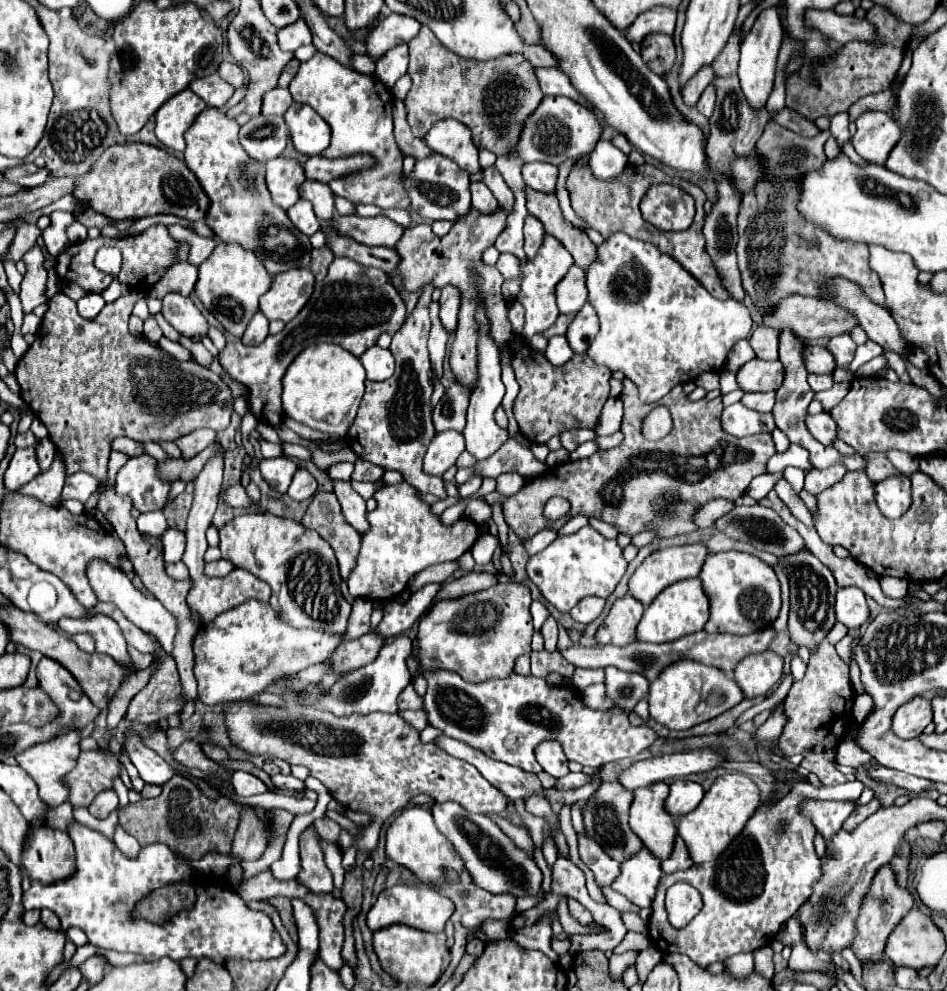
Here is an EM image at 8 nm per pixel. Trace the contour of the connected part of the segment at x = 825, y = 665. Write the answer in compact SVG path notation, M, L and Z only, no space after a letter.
M825 638L809 656L807 662L807 672L803 680L793 682L787 704L785 704L785 714L789 718L783 734L781 734L781 744L779 750L783 754L803 754L801 766L807 768L809 772L815 772L817 778L825 786L833 784L843 784L854 778L850 775L841 774L837 770L837 746L843 740L847 722L851 718L851 708L853 708L855 692L849 682L849 668L847 664L837 656L835 646Z

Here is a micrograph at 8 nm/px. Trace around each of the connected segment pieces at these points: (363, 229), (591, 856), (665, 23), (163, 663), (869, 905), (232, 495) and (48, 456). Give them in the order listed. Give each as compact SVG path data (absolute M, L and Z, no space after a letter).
M341 216L333 220L335 228L351 236L353 240L367 244L367 246L395 246L399 238L403 236L405 228L397 222L393 222L387 216L377 216L377 218L359 218L359 216Z
M577 836L577 842L579 856L583 864L595 874L595 882L599 886L609 886L619 876L619 862L615 862L609 854L605 854L603 848L587 836Z
M657 6L653 10L639 14L639 18L625 30L625 38L629 42L641 42L647 34L653 34L653 32L673 34L675 18L677 18L675 10L667 10L667 8Z
M155 642L157 648L151 652L153 656L153 676L149 684L131 700L129 710L127 710L127 720L129 722L159 722L161 718L169 718L171 714L177 714L183 708L183 690L179 686L179 674L173 656L165 656L163 648L159 648L159 642Z
M891 864L881 866L875 872L875 878L871 880L871 886L867 888L867 894L863 896L861 912L859 912L859 918L855 920L857 936L851 942L851 950L855 952L855 956L857 956L857 960L859 960L861 966L865 966L869 962L871 964L879 964L883 960L885 942L887 942L891 930L895 930L899 918L903 918L903 914L907 914L913 906L915 906L913 894L905 886L899 886L897 874L891 868Z
M241 484L227 486L225 490L221 490L221 494L223 494L225 504L231 506L231 508L245 508L247 504L251 504L249 498L247 498L247 494L245 494L245 488Z
M43 438L37 446L37 456L39 456L39 462L41 462L41 472L45 472L49 466L51 466L51 460L53 460L53 454L55 454L55 444L51 442L51 438Z

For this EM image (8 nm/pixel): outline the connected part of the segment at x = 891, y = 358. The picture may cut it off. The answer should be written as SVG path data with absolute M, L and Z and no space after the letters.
M885 352L885 358L887 358L887 364L899 374L899 378L901 378L902 382L911 383L909 374L907 374L907 370L905 370L905 364L903 364L903 360L901 360L897 354L893 354L893 352Z

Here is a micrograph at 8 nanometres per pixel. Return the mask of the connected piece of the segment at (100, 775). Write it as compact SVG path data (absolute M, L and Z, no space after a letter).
M109 750L81 752L77 766L65 778L71 788L69 802L73 806L89 806L101 790L113 788L115 776L119 776L119 760Z

